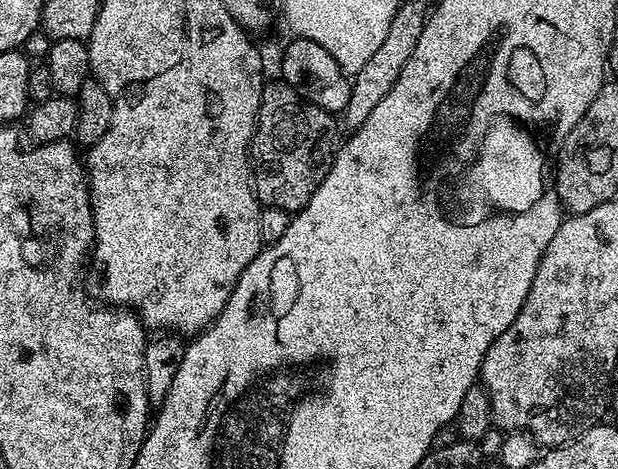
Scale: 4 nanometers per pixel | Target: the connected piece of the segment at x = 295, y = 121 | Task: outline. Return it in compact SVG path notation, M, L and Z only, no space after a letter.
M276 81L264 86L249 148L253 186L263 207L294 213L307 204L331 167L331 142L335 139L331 130L335 123L337 127L337 119L332 112L313 105L288 83Z

